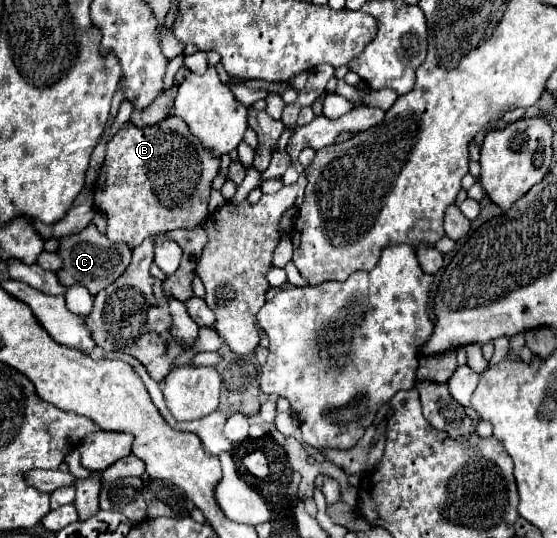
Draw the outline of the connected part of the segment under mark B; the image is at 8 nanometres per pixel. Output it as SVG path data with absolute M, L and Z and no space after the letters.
M167 116L155 126L135 128L131 122L125 122L119 132L107 142L107 154L101 168L101 174L93 188L93 198L97 210L107 216L107 232L111 242L125 242L129 248L137 248L145 236L157 232L171 232L179 228L197 228L209 216L209 194L211 182L219 174L221 160L213 156L209 148L193 136L187 124L177 116Z

